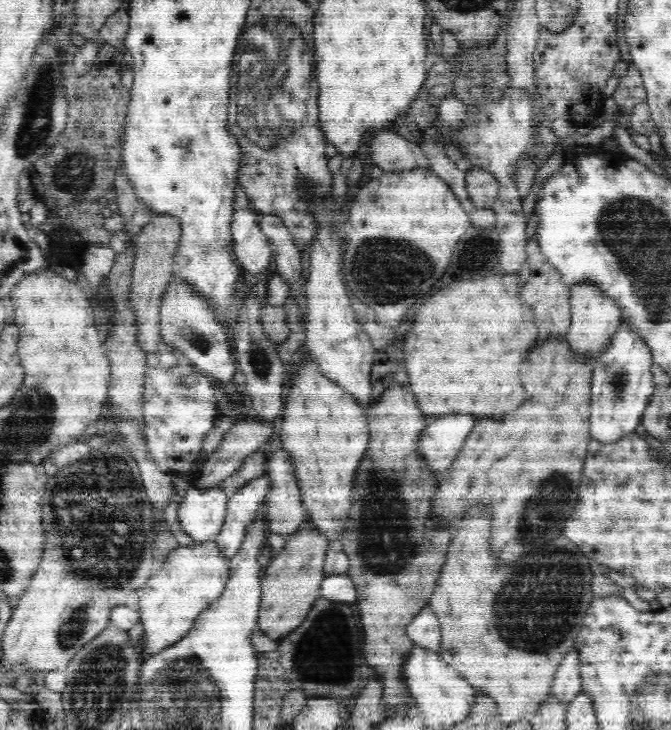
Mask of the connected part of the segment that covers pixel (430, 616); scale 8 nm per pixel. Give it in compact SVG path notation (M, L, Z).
M422 608L422 612L414 616L408 624L407 635L419 647L428 650L440 650L440 626L438 616L430 608Z

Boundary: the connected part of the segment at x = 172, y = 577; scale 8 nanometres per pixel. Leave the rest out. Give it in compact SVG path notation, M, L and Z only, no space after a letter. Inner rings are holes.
M194 541L190 546L178 546L168 554L166 561L158 571L146 582L146 585L136 594L139 599L139 620L143 625L143 641L141 649L143 656L156 655L165 648L177 643L194 627L198 616L211 608L211 604L224 593L228 565L231 560L225 558L216 541Z

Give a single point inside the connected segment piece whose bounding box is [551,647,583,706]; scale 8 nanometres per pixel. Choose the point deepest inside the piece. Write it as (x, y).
(567, 684)

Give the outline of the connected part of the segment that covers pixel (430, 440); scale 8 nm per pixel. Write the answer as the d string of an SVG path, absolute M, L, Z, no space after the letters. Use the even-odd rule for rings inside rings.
M458 414L442 418L428 416L426 422L428 422L426 430L422 430L418 441L415 442L420 444L420 448L415 448L415 454L424 456L430 470L446 472L446 468L454 464L454 458L462 450L462 442L466 442L476 420L474 416Z

